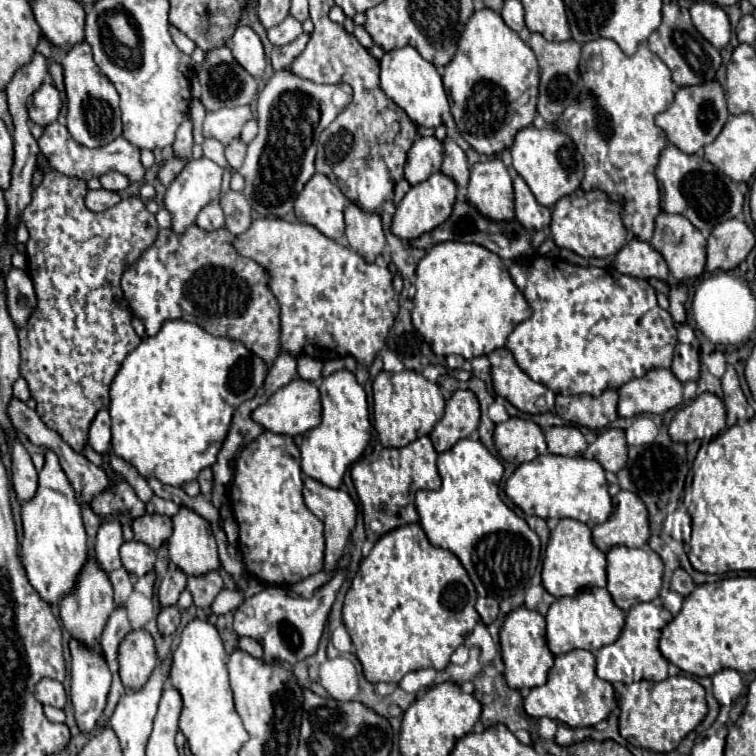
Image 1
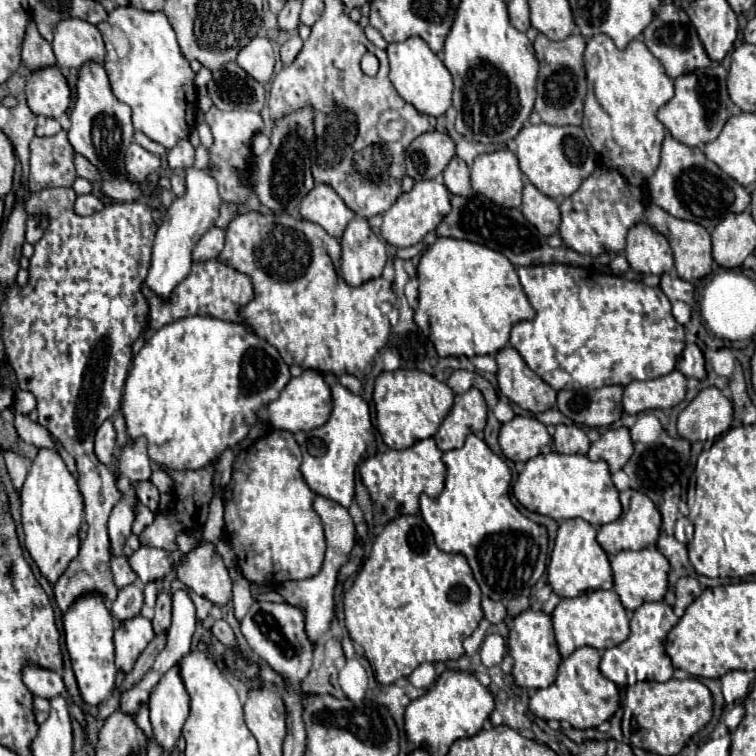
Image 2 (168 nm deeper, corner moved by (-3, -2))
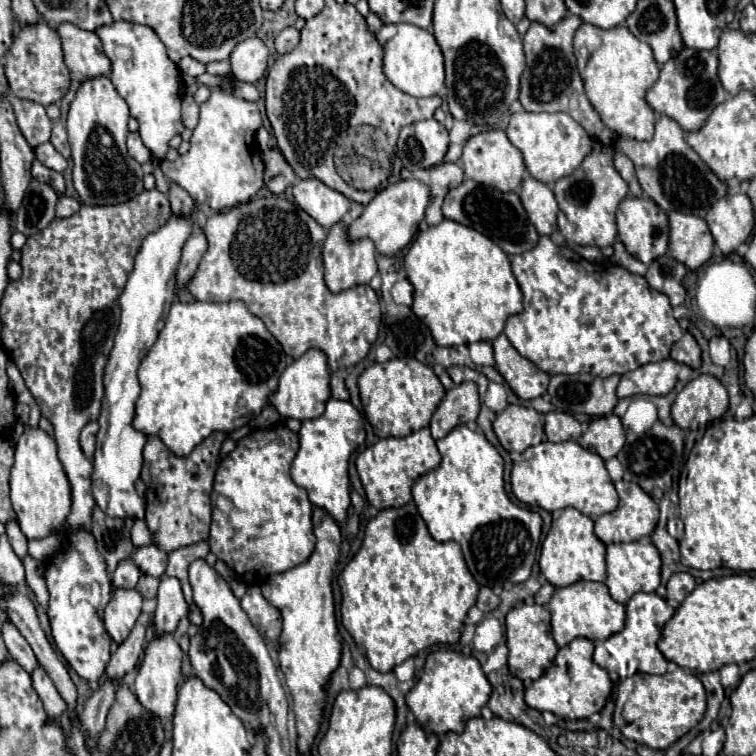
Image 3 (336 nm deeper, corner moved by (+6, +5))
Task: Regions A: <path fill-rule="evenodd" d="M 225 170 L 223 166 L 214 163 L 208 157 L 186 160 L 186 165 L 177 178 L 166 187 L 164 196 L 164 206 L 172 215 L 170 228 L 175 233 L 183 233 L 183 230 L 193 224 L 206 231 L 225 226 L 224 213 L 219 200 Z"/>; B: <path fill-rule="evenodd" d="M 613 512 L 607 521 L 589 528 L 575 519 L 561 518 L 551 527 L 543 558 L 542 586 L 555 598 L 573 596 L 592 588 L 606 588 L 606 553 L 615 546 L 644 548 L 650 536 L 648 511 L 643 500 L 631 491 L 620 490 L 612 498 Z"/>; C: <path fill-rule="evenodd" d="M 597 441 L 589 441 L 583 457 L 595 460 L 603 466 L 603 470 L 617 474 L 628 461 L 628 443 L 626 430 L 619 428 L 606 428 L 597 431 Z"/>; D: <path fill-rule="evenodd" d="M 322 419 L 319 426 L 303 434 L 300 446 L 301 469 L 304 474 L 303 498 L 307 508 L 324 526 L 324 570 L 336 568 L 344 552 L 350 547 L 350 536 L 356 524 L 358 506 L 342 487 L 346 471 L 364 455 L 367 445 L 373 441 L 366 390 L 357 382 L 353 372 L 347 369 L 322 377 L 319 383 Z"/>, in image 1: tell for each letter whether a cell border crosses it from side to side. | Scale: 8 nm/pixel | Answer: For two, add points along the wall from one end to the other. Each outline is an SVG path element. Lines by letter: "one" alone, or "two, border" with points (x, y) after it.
A: two, border (218, 199), (214, 198), (209, 201), (197, 213), (195, 217), (196, 223)
B: two, border (592, 528), (592, 541), (605, 554)
C: one
D: two, border (304, 476), (311, 476), (329, 486), (341, 487)

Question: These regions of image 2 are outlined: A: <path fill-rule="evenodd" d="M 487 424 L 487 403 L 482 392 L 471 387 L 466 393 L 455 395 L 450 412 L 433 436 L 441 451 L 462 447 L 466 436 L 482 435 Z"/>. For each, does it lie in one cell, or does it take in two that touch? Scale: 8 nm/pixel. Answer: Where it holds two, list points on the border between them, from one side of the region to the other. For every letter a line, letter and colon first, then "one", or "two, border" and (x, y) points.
A: one

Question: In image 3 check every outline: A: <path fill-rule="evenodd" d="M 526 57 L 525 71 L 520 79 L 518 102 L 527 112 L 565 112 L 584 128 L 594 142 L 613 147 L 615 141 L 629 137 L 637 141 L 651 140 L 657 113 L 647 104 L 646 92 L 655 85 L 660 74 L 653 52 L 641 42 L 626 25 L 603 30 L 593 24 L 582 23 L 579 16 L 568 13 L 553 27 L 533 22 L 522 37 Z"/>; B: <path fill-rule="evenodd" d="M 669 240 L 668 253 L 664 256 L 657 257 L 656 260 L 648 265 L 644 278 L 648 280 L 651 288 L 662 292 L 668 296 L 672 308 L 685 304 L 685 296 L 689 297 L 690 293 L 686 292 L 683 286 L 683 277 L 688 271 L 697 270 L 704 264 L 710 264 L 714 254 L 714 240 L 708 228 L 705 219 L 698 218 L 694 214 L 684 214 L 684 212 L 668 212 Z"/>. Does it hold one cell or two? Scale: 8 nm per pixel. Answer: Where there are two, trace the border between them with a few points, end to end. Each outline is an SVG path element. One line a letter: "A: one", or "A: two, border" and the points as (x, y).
A: two, border (582, 23), (574, 32), (573, 55), (583, 90), (600, 121), (612, 129), (618, 138)
B: two, border (667, 254), (680, 261), (688, 270)

